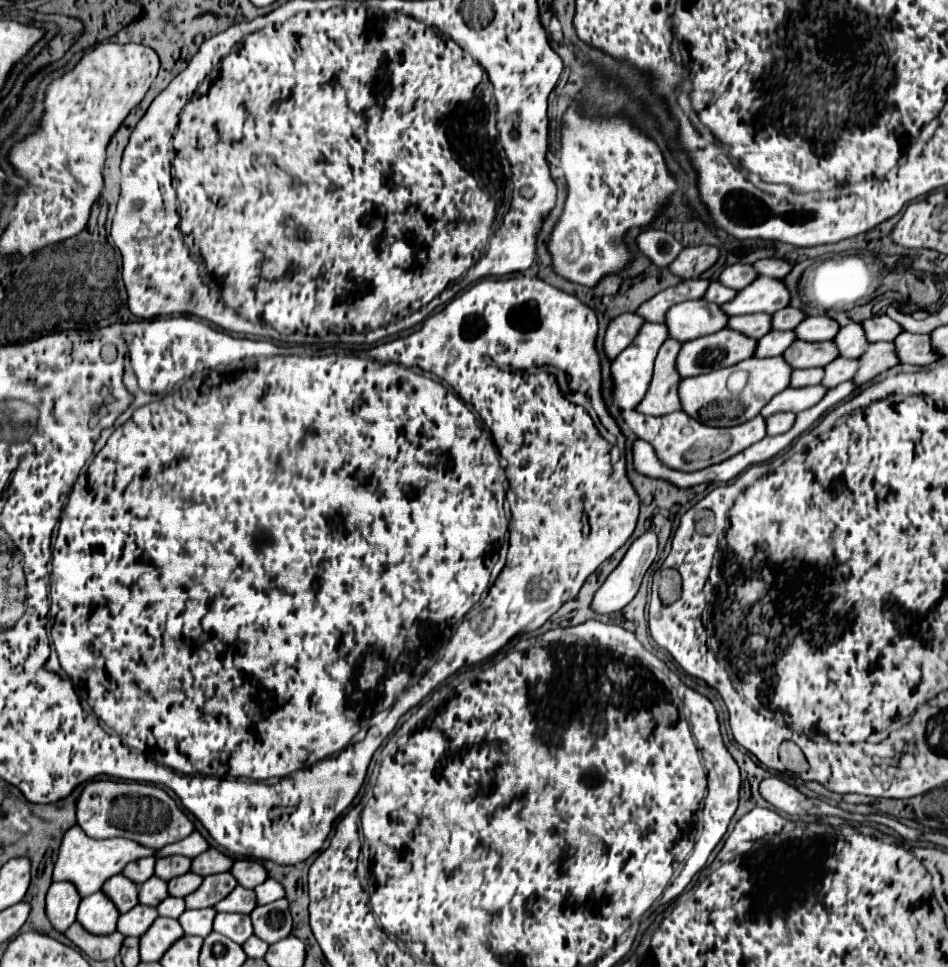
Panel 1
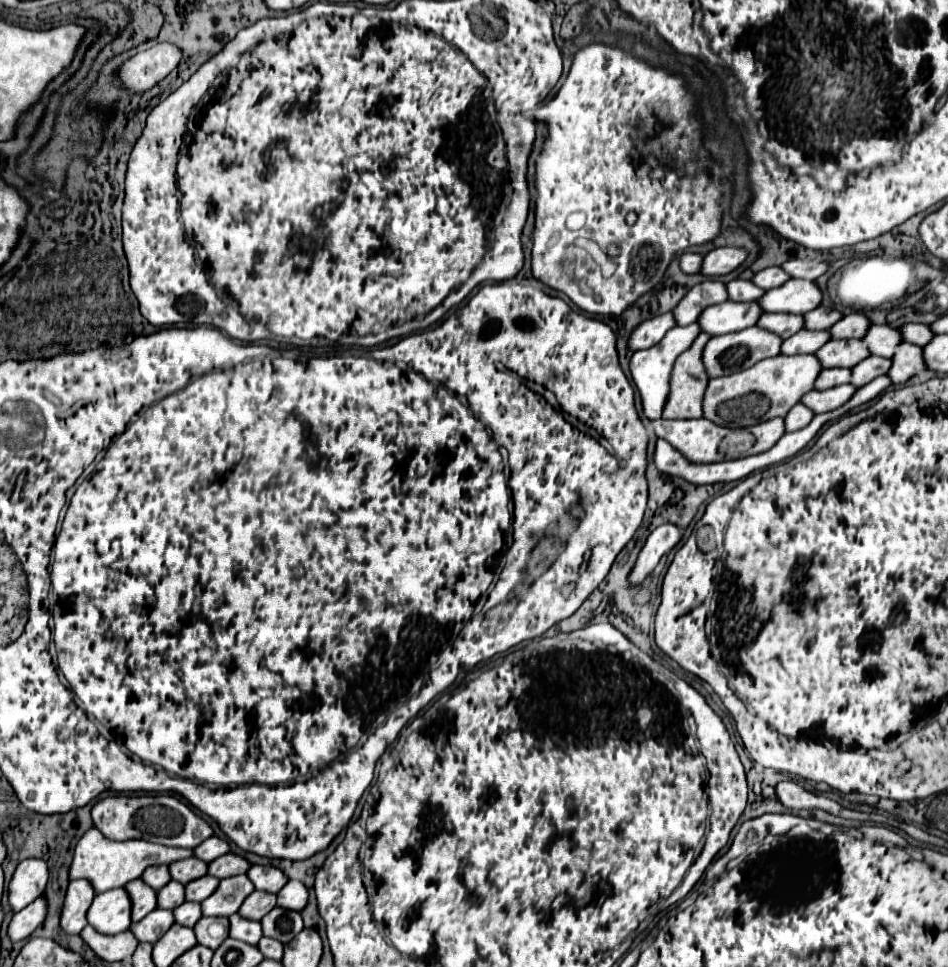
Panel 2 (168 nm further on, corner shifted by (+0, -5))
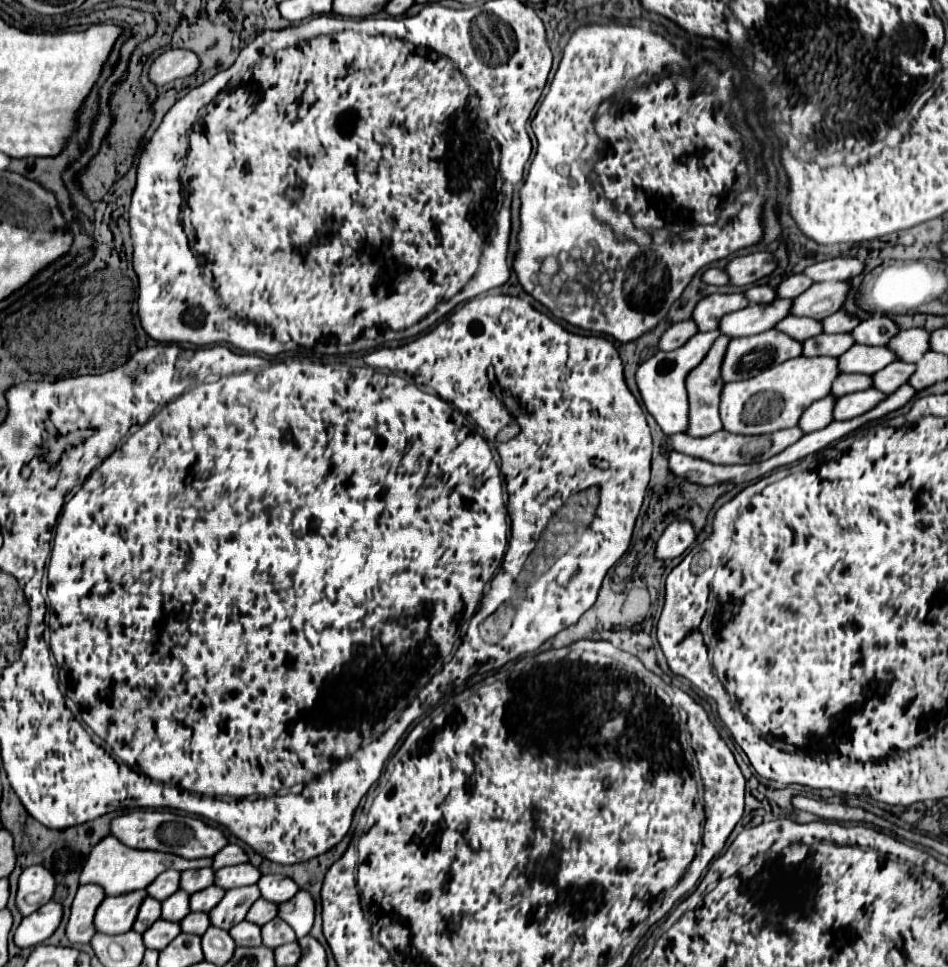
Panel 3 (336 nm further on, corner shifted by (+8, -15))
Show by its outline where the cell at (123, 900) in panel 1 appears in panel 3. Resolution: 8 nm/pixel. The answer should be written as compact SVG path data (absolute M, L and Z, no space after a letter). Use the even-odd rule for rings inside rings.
M149 897L149 899L145 899L145 901L141 903L139 915L137 915L135 923L133 923L133 929L135 929L137 933L143 933L143 931L149 929L159 917L161 917L161 903L155 901L153 897Z

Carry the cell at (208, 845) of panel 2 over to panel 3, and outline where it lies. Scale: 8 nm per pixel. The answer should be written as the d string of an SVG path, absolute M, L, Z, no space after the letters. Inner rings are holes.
M227 845L223 847L219 853L215 853L213 857L213 869L219 867L227 867L227 865L239 865L239 863L247 863L247 855L239 845Z

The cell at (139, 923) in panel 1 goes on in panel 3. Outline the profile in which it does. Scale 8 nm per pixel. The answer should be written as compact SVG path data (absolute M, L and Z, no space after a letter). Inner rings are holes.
M157 919L145 933L143 933L143 945L147 949L165 949L171 939L175 939L177 935L181 933L179 929L179 923L173 923L173 921L163 921L163 919Z

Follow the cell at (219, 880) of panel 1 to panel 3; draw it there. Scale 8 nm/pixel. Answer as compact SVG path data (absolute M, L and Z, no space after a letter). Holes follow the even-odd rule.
M255 885L225 891L225 897L209 911L211 925L215 925L219 929L231 929L233 925L237 925L239 921L245 919L249 907L259 897L261 895L259 895L259 889Z

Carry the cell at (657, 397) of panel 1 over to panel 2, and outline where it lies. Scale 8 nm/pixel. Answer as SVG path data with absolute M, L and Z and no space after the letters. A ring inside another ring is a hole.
M701 333L695 345L687 353L679 355L675 373L671 377L671 397L663 409L667 419L701 419L703 395L709 383L709 375L703 365L703 349L711 339L709 333Z

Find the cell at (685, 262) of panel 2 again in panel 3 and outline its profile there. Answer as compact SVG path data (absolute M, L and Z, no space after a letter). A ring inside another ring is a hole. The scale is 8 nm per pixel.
M715 267L705 269L705 271L701 273L701 281L703 281L703 283L709 283L709 285L727 285L727 283L729 283L725 271L723 271L723 269L715 269Z

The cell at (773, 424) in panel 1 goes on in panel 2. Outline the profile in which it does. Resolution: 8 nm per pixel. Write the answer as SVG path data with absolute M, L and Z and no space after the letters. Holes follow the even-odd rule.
M803 403L795 405L795 407L791 409L791 413L785 417L785 421L787 421L787 431L797 431L797 429L807 427L813 417L815 417L815 413L813 413L807 405L803 405Z

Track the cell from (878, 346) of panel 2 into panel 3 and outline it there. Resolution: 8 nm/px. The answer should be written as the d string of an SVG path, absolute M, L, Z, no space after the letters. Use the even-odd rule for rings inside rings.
M907 329L901 331L899 335L895 335L895 339L891 339L891 343L887 343L887 347L891 347L891 351L895 351L895 355L899 355L897 361L905 361L905 363L915 363L925 351L929 351L929 331L925 329Z

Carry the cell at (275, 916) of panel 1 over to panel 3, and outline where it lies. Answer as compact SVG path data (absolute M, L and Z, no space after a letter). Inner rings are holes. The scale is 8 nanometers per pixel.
M279 917L271 919L269 923L265 923L261 927L261 937L263 937L263 945L271 947L271 949L275 949L279 945L285 945L285 943L291 943L291 941L297 939L295 931L291 931L291 927Z

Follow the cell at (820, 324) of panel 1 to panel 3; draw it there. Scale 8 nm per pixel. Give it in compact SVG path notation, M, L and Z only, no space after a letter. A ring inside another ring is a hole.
M871 315L869 319L863 319L855 331L851 331L853 339L861 345L885 345L893 335L899 333L899 327L887 317L887 315Z

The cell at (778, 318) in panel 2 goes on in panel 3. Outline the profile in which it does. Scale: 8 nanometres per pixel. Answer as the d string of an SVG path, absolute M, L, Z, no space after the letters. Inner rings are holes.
M785 317L781 319L777 325L775 325L777 331L785 333L785 335L791 335L793 339L799 339L799 341L805 341L809 337L815 337L821 333L821 321L817 319L811 319L811 317Z

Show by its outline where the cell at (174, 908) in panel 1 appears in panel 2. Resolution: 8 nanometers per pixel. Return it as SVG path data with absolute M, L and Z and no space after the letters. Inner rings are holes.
M185 901L183 905L179 905L179 909L173 911L175 913L175 921L179 925L185 925L185 927L193 927L201 917L201 905L199 903L191 903L191 901Z

